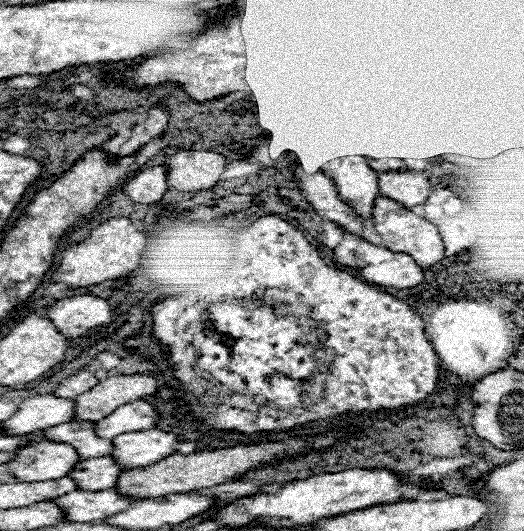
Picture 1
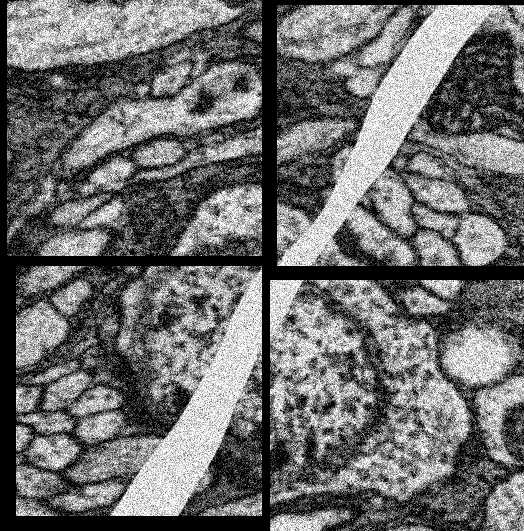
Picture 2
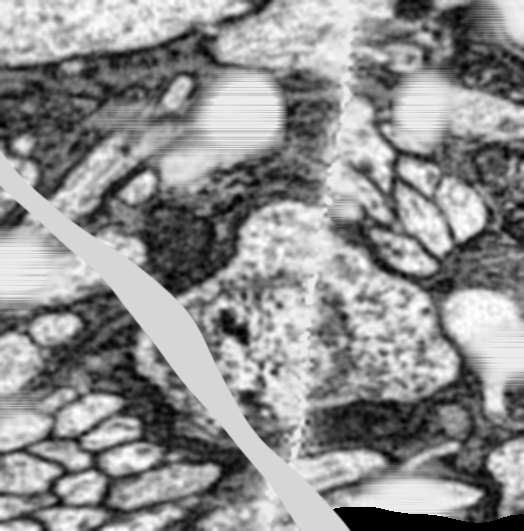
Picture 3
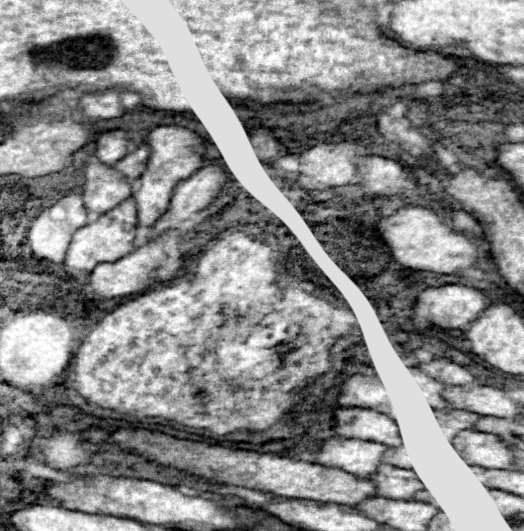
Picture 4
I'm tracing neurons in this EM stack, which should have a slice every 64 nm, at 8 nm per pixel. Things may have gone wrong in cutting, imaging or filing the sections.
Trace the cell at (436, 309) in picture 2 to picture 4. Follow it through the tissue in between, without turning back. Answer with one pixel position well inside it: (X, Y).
(157, 261)

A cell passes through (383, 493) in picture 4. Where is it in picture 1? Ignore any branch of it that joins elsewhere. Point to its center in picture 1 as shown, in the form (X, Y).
(93, 474)

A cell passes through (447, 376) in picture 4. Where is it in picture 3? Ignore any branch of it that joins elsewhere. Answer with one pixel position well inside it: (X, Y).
(64, 395)

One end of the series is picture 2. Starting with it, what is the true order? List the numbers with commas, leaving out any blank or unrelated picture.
2, 3, 1, 4

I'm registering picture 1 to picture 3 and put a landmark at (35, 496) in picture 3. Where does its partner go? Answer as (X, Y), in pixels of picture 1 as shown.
(38, 482)

